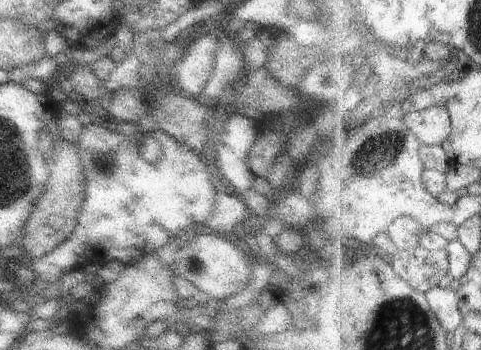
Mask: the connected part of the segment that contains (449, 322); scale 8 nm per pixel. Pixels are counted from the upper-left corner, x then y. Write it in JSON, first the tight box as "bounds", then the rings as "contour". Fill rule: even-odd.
{"bounds":[427,286,464,334],"contour":[[[437,286],[427,292],[430,304],[441,323],[449,334],[459,329],[459,325],[464,323],[464,313],[461,309],[458,291],[454,291],[451,286]]]}

